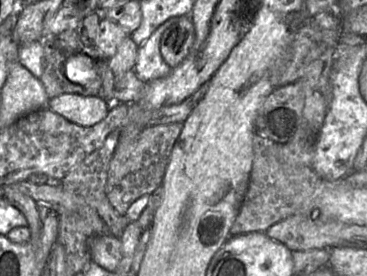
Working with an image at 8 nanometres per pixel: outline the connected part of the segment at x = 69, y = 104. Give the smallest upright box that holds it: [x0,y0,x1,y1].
[48,93,110,126]

